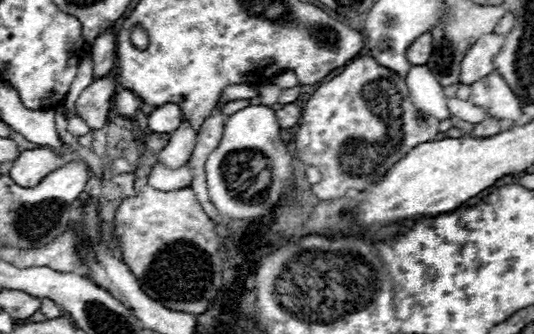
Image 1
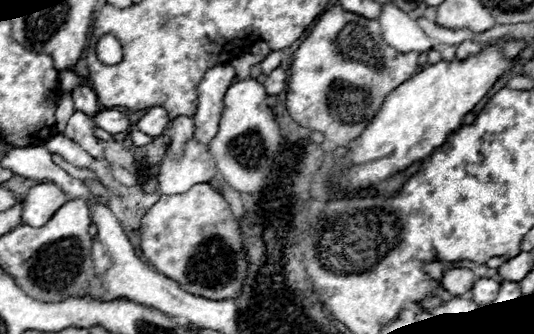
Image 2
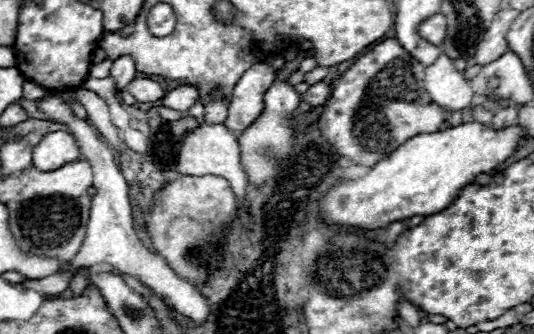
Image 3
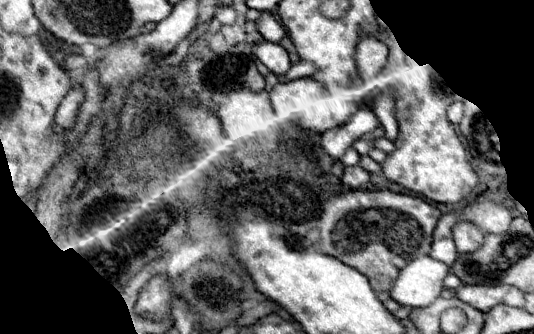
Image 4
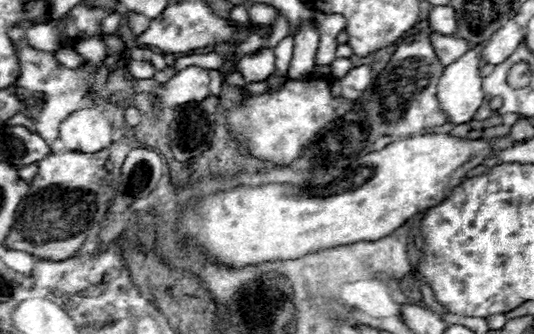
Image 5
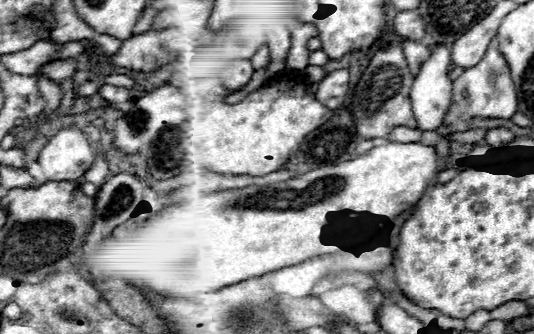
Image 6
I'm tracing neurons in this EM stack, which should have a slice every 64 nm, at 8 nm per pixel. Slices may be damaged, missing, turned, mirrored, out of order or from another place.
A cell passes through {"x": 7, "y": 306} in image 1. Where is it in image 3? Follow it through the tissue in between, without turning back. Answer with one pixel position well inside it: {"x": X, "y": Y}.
{"x": 52, "y": 286}

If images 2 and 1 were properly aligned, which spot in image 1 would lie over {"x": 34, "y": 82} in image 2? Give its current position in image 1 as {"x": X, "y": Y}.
{"x": 58, "y": 45}

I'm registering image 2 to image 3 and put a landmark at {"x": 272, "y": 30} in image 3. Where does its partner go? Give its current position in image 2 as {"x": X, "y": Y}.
{"x": 219, "y": 29}

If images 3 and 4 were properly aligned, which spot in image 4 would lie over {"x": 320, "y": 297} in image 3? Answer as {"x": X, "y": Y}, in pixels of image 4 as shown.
{"x": 178, "y": 276}

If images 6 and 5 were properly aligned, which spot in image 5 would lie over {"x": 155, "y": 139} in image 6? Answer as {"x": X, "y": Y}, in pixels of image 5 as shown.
{"x": 178, "y": 116}

